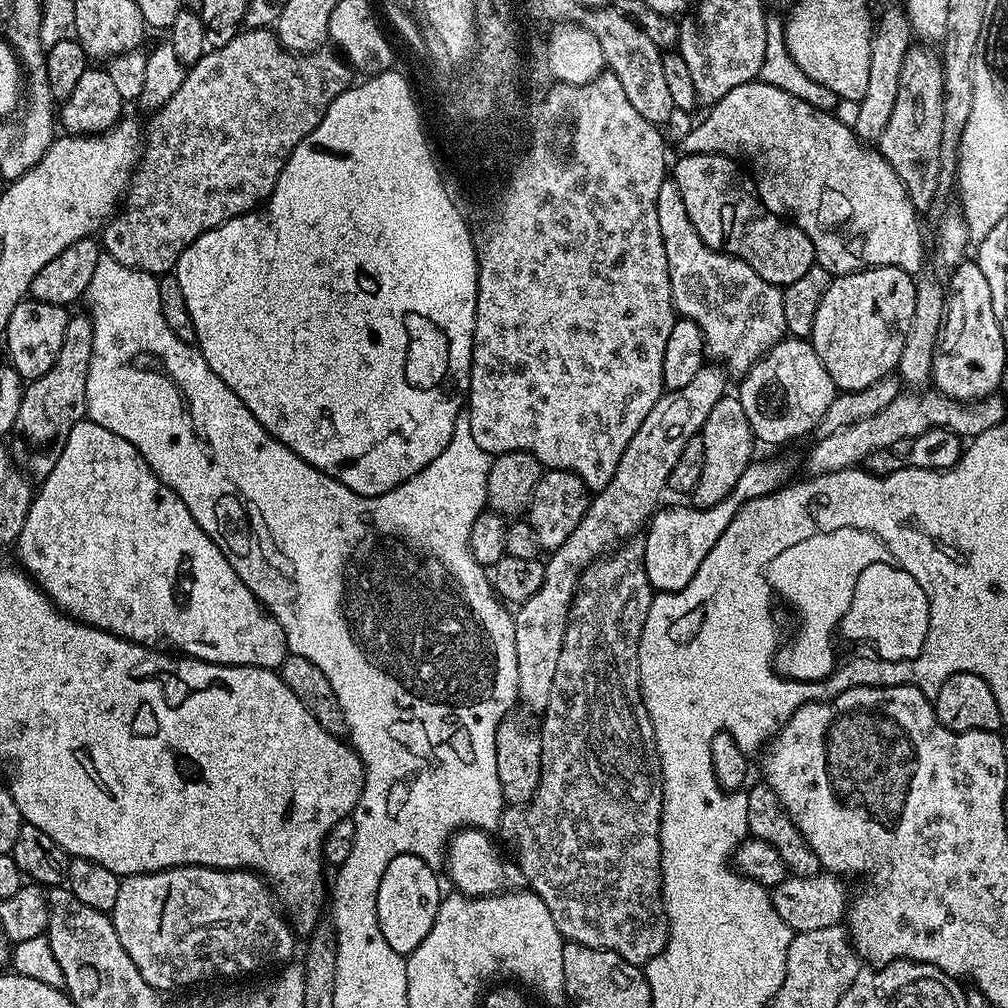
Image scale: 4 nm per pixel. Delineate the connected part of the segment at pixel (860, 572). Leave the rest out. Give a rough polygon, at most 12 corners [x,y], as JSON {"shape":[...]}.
{"shape":[[866,534],[798,544],[772,565],[806,628],[784,672],[821,682],[865,662],[847,636],[858,584],[884,559]]}

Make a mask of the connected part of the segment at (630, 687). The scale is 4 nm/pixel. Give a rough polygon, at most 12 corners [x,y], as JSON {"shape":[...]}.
{"shape":[[643,539],[581,574],[498,836],[565,941],[668,941]]}

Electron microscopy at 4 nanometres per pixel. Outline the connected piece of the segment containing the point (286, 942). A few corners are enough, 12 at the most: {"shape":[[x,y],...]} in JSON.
{"shape":[[257,873],[126,876],[118,942],[167,994],[296,952]]}

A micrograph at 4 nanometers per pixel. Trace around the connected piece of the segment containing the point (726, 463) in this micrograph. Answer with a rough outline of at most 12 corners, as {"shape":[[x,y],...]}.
{"shape":[[739,395],[714,402],[699,437],[702,478],[690,493],[709,508],[754,459]]}

